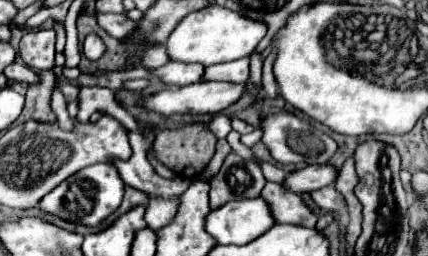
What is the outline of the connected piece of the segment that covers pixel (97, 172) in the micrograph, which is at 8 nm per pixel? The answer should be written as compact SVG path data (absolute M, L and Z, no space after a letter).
M96 163L90 167L84 167L66 183L60 183L50 195L46 195L40 203L40 209L52 215L58 215L62 219L68 219L72 223L84 223L84 225L98 225L102 223L110 213L118 209L124 195L124 181L120 179L118 171L108 163Z

